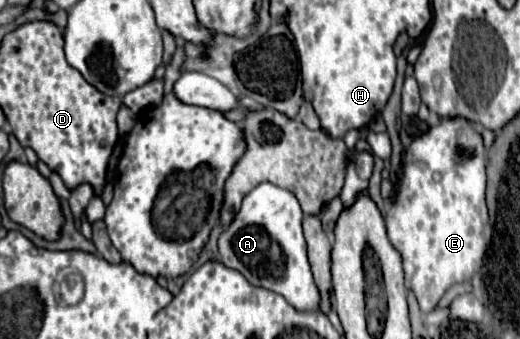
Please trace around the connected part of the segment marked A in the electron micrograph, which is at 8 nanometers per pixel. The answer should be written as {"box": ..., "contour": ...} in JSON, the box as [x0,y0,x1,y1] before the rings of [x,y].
{"box":[217,182,321,312],"contour":[[[263,182],[243,198],[233,222],[219,236],[217,248],[221,264],[241,272],[253,286],[281,294],[299,312],[311,312],[319,310],[321,296],[307,260],[301,220],[303,212],[297,198],[285,188]]]}

